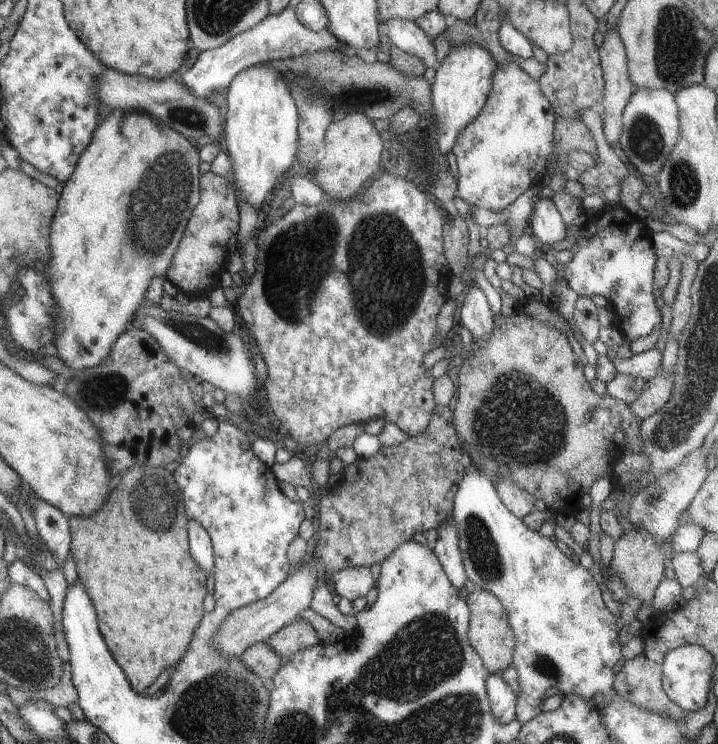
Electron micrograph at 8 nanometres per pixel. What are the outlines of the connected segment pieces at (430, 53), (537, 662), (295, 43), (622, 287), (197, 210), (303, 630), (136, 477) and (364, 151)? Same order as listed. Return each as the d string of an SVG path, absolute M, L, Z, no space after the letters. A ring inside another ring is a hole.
M389 19L384 23L392 45L421 59L426 68L436 64L433 38L429 38L413 21Z
M465 460L465 464L464 475L457 484L452 502L452 519L458 532L458 547L466 577L475 588L488 590L501 601L515 637L511 664L517 669L518 682L515 719L525 724L537 716L542 708L540 700L549 687L559 690L562 696L580 696L601 711L615 692L613 665L619 660L621 644L615 629L616 619L605 607L599 585L563 546L528 529L502 503L495 484L477 465L471 460ZM595 694L603 696L603 706L593 704Z
M287 5L278 13L268 12L254 27L236 34L221 46L201 51L193 64L181 74L182 81L192 95L206 99L214 90L227 88L231 79L248 66L273 59L292 59L304 52L314 53L322 50L346 51L344 44L340 43L328 28L317 32L309 30L296 19L294 8Z
M560 188L550 198L561 215L566 230L573 228L573 244L570 248L572 258L566 262L561 279L577 295L600 294L606 298L608 308L615 312L615 318L621 320L620 334L627 341L632 341L640 336L647 336L655 328L659 328L661 316L653 301L653 289L655 285L651 282L652 272L655 264L655 253L651 247L651 232L648 232L641 215L630 214L625 208L609 206L599 214L588 214L581 205L579 197L573 197Z
M209 170L198 176L198 187L197 204L191 210L177 250L164 272L164 278L189 299L206 297L205 291L208 294L212 287L218 287L218 280L229 259L227 240L229 236L235 236L239 220L235 190L226 177Z
M295 618L268 636L264 643L281 657L311 647L317 641L315 629L307 621Z
M132 464L129 468L126 468L121 472L120 475L119 484L117 484L111 494L104 500L104 503L101 503L101 506L95 512L92 512L89 516L68 517L68 525L70 528L70 552L72 554L72 561L76 566L78 580L94 606L99 632L106 642L111 656L125 673L127 682L130 684L132 691L141 694L141 691L144 688L147 689L161 671L165 668L172 667L186 651L191 635L195 628L197 628L197 625L205 612L201 602L206 594L205 580L207 574L202 568L199 568L199 566L191 560L191 556L189 556L189 550L187 550L187 530L185 530L186 512L184 500L181 489L175 482L173 473L167 471L164 466L152 467L149 465Z
M360 112L346 114L339 120L331 121L325 129L323 140L324 156L315 164L310 173L311 178L319 182L329 198L346 199L351 194L357 196L362 191L361 186L365 184L365 180L369 180L369 176L377 172L381 162L383 145L372 121Z

